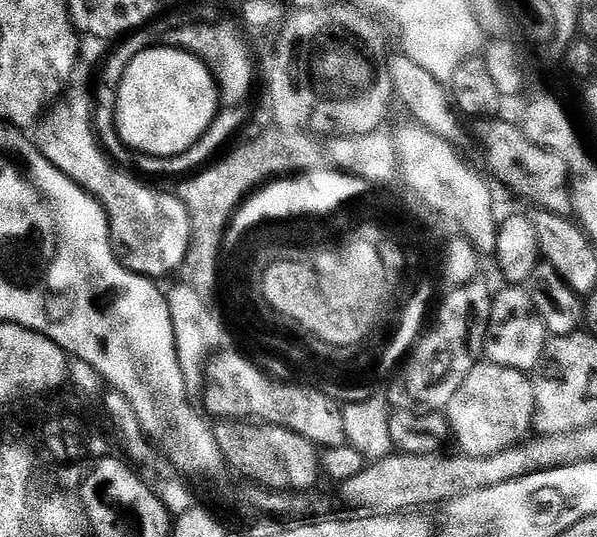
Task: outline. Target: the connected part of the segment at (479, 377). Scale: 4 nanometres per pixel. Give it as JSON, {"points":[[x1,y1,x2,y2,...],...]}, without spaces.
{"points":[[482,361,481,366,473,366,462,377,461,383,452,391,449,403,443,409,443,418,451,434,457,437,456,449,471,458,486,458,498,454,500,450,508,450,516,446,530,433,535,403,533,401,532,381,522,371,492,366,490,362]]}

